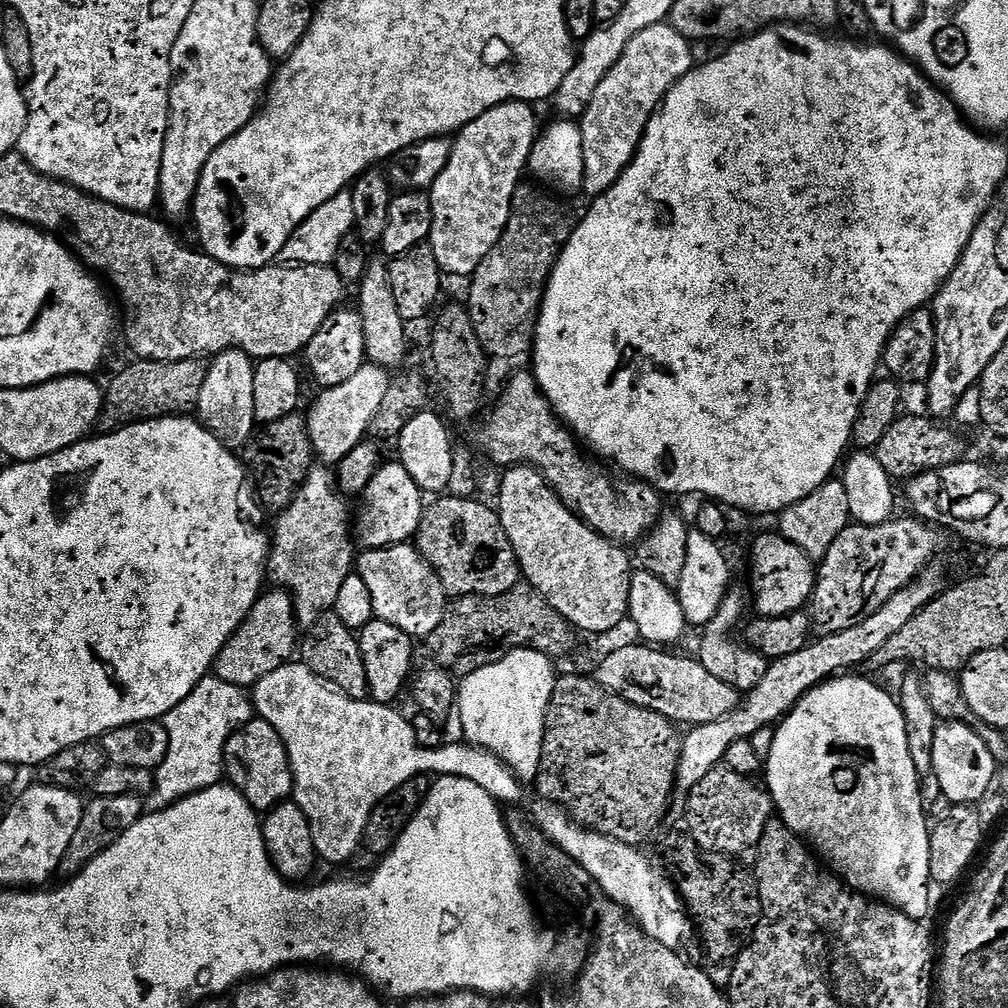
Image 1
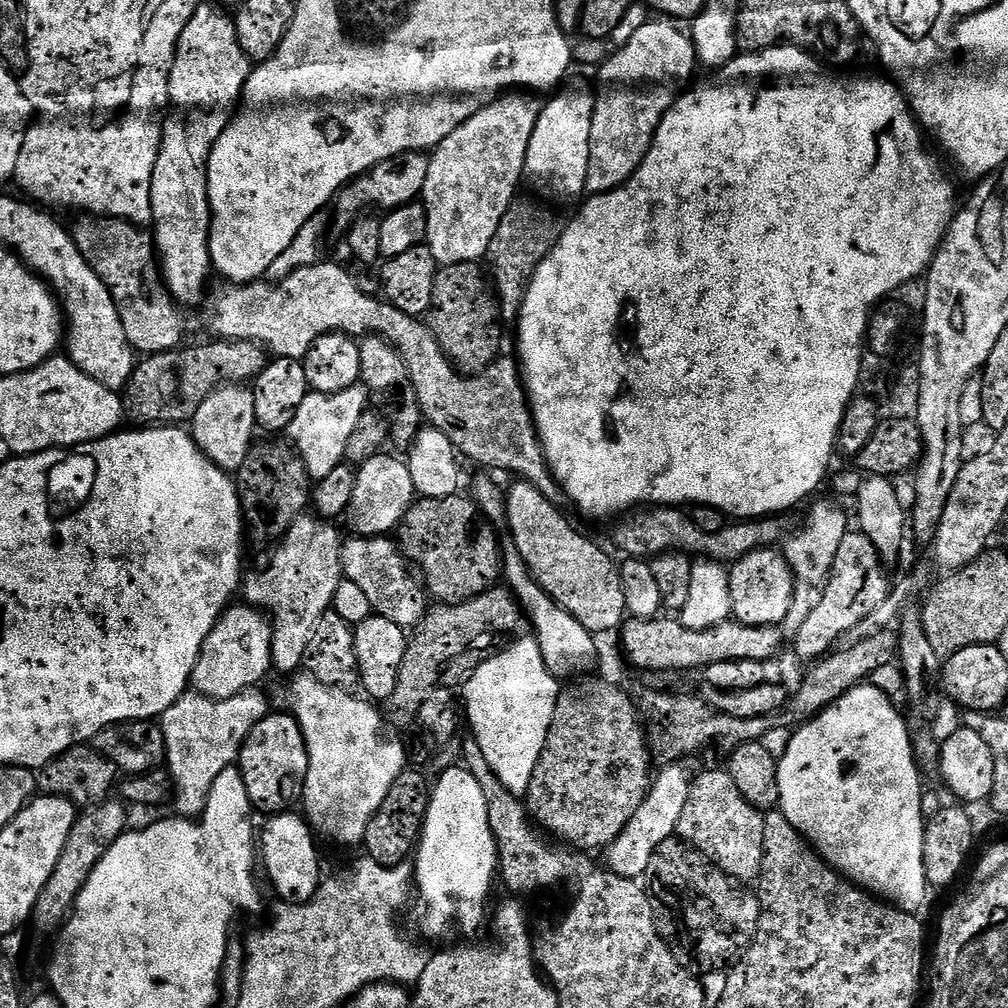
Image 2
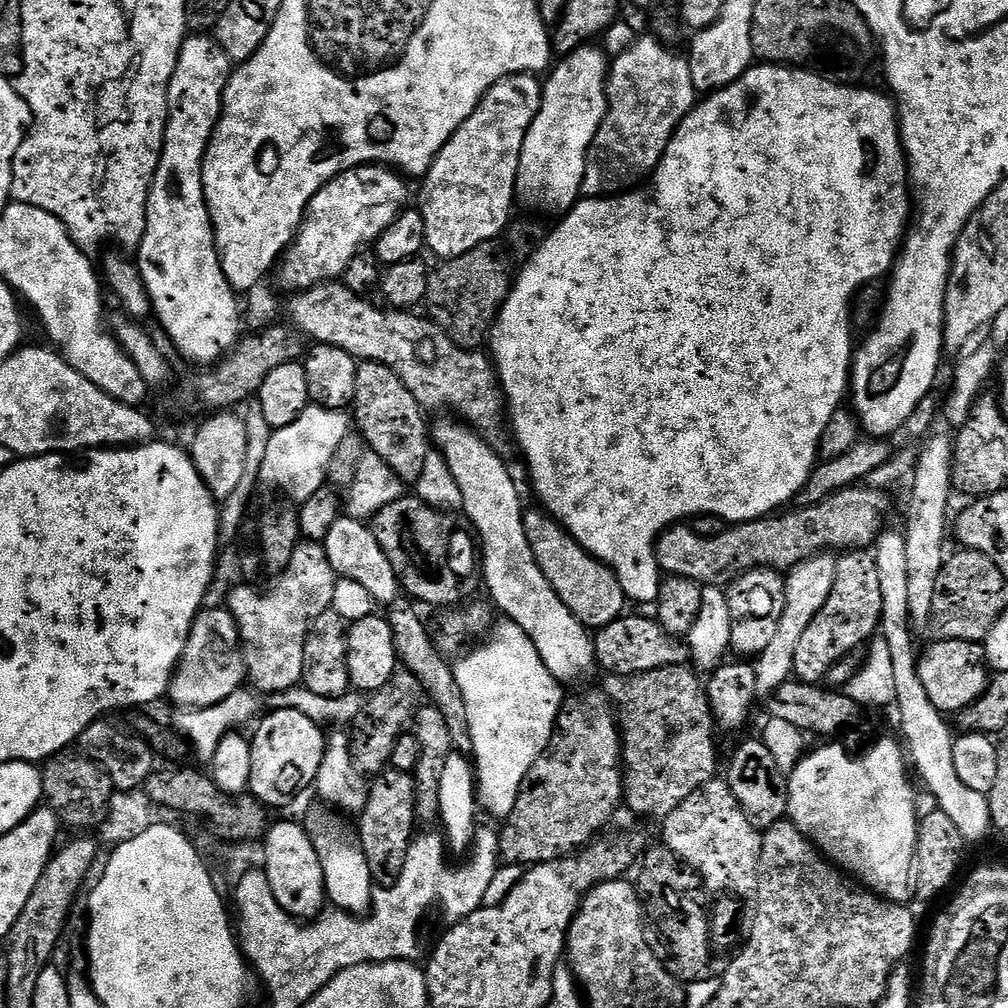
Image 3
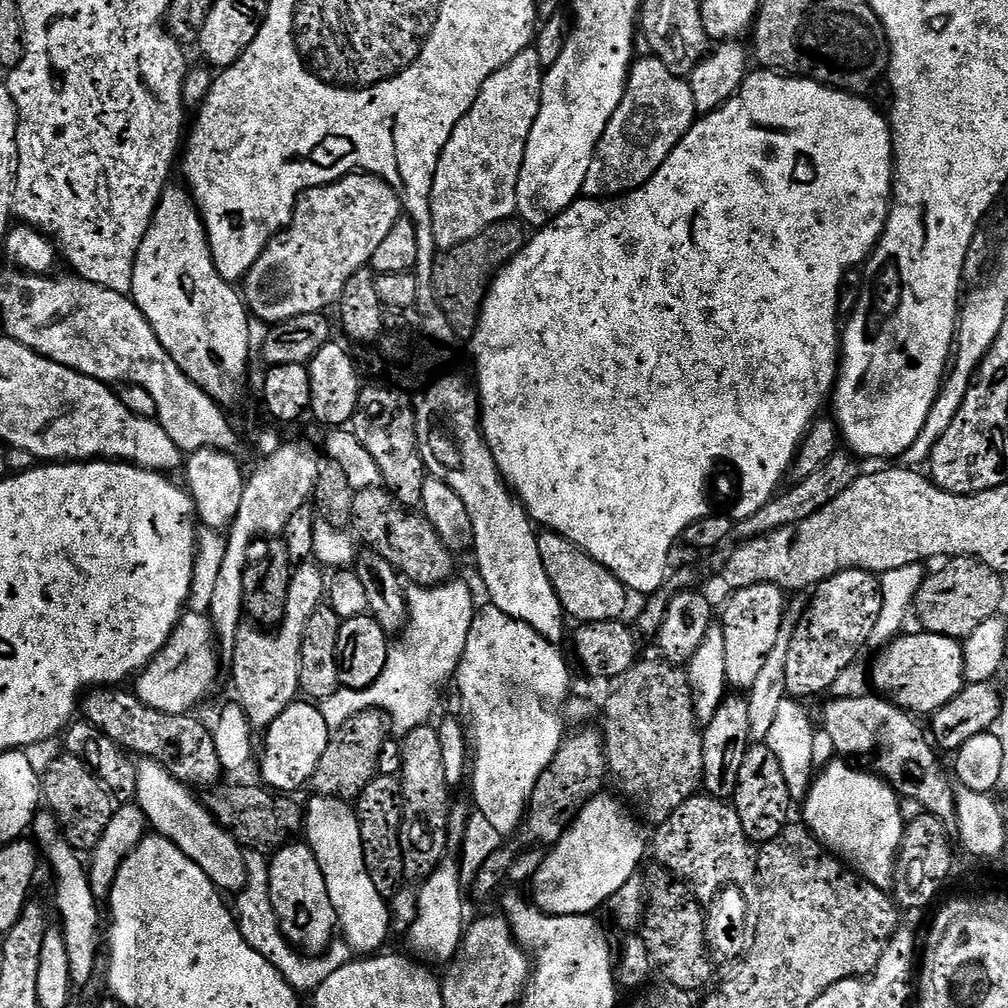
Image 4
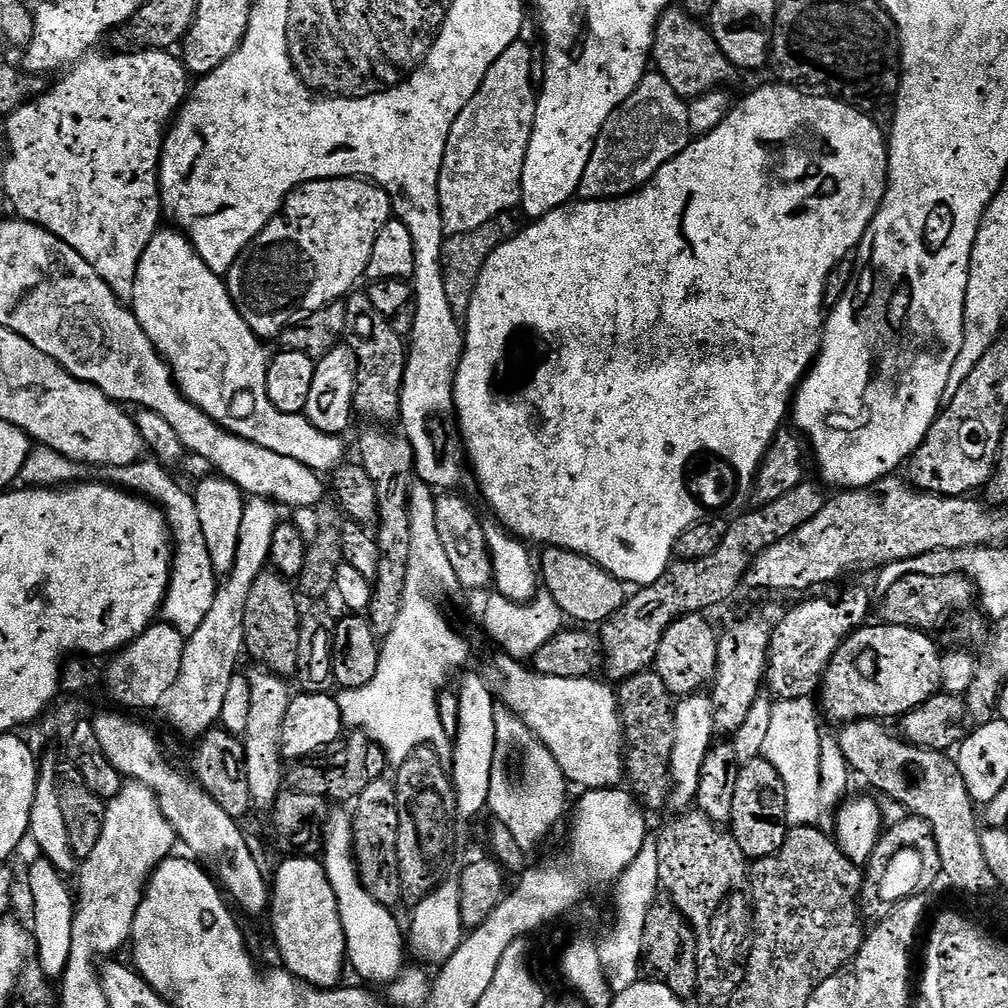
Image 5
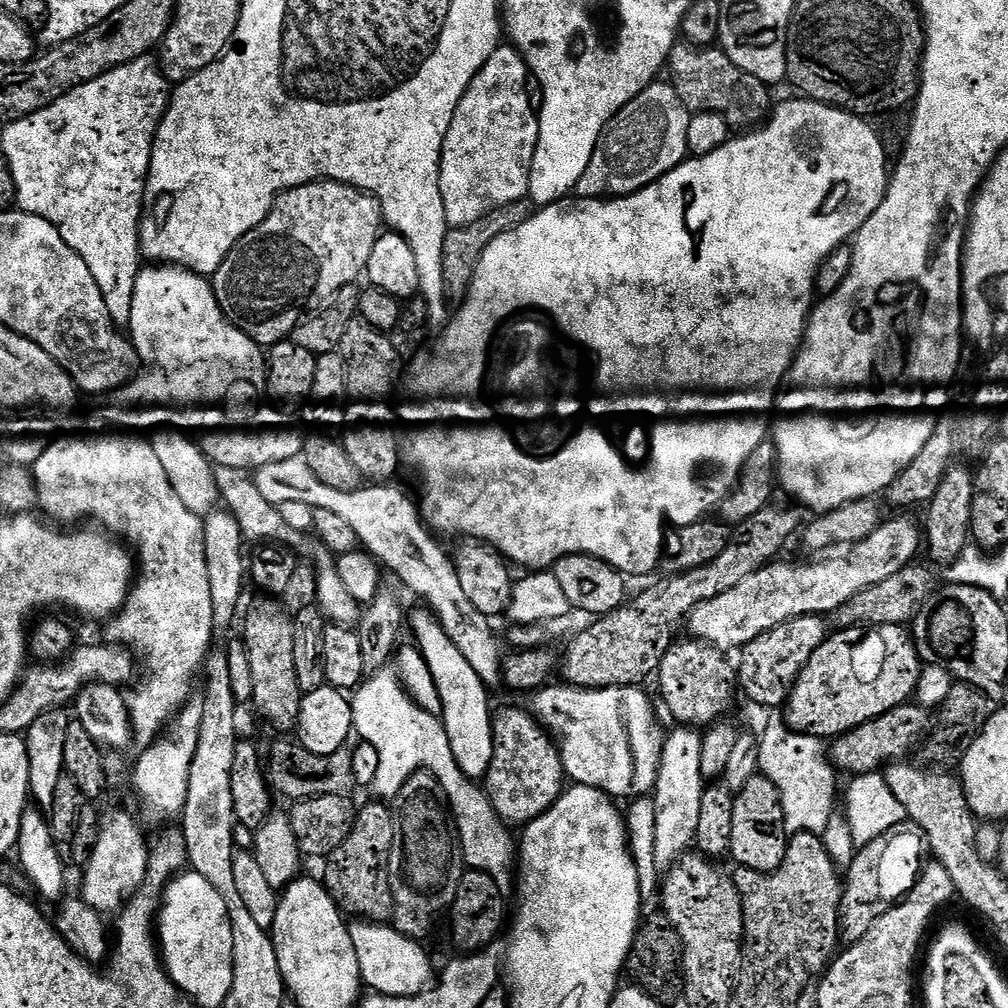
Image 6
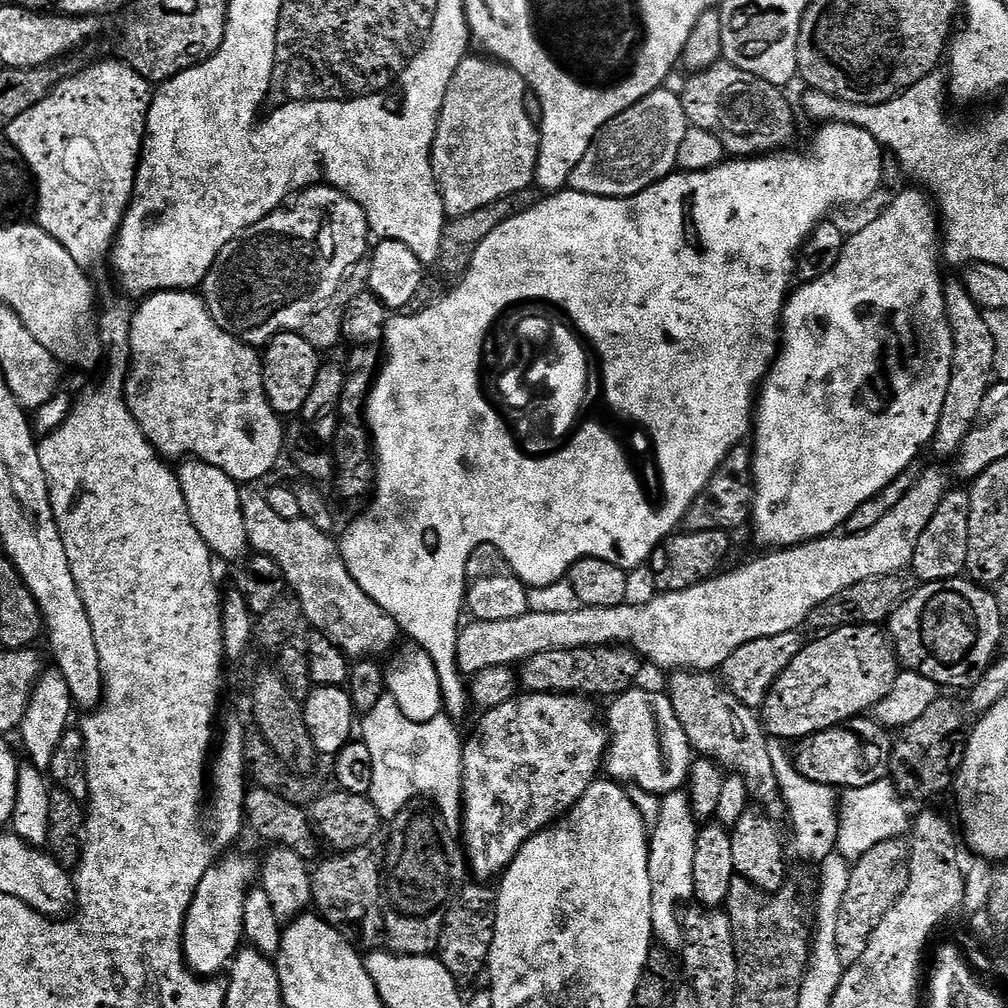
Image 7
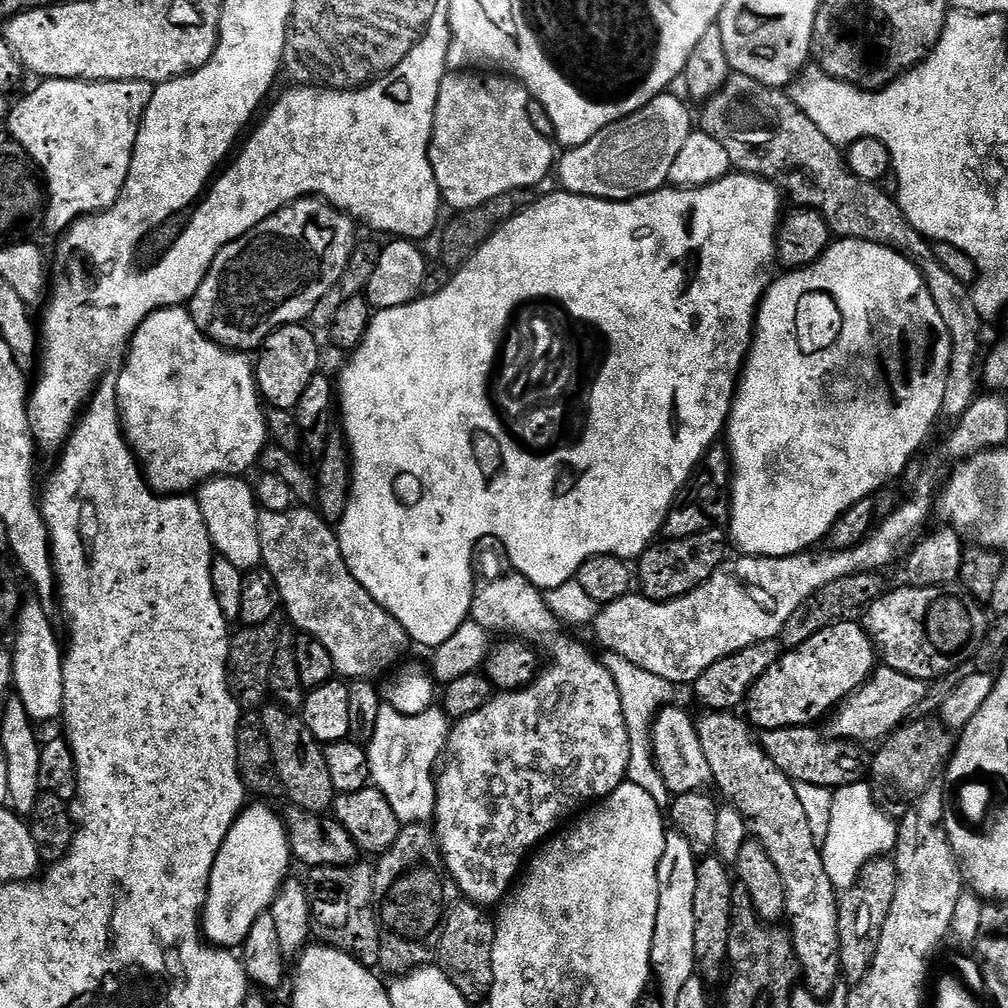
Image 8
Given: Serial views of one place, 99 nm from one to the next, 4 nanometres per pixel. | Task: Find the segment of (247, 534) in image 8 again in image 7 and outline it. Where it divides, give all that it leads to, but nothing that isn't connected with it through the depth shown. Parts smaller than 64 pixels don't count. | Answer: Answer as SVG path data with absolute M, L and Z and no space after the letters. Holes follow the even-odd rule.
M188 458L179 465L178 477L180 479L180 489L186 502L186 510L202 538L208 543L209 548L217 557L225 556L226 559L232 560L235 556L243 557L245 550L249 547L246 532L246 523L243 522L242 502L240 501L241 485L230 479L218 466L210 466L204 460Z

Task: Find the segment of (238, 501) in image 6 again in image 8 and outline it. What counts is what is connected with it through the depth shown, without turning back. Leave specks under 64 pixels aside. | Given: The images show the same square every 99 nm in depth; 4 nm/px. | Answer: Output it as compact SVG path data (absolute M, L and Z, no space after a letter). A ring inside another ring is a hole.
M296 506L293 507L290 512L278 512L278 511L266 511L262 510L259 516L259 541L262 544L262 562L267 571L271 574L278 585L280 594L280 601L283 611L287 612L291 622L298 628L303 635L312 636L318 638L322 642L322 646L326 647L326 650L330 653L330 658L334 660L334 666L336 673L339 677L346 680L353 679L373 679L376 676L382 674L385 675L394 664L399 665L408 648L412 646L412 641L409 638L408 631L402 626L400 622L393 615L391 615L384 607L381 606L376 599L373 598L368 591L358 582L356 578L350 573L349 567L346 566L345 559L342 558L341 546L339 535L335 532L335 529L325 523L321 518L319 511L312 509L308 506Z

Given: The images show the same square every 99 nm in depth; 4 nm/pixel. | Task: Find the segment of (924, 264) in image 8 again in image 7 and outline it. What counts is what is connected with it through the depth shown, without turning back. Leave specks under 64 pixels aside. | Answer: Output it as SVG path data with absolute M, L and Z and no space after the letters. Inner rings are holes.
M721 62L713 68L689 75L680 95L691 127L706 130L722 142L725 153L732 158L755 158L776 154L796 132L796 116L792 104L777 85L766 82L738 66ZM956 278L952 281L949 279L945 283L944 301L952 335L952 369L950 386L946 386L946 399L942 402L942 414L938 418L938 426L932 436L930 448L940 456L955 457L966 434L970 434L972 425L980 418L982 398L986 398L986 394L993 386L994 373L998 368L996 358L998 345L993 325L988 325L989 317L976 305L974 298L970 298L963 279Z

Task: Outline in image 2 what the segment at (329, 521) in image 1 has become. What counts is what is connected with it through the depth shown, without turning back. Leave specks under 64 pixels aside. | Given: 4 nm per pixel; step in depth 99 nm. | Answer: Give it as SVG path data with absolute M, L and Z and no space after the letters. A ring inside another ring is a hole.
M315 514L301 516L292 523L284 539L279 541L268 569L265 572L249 571L243 577L243 599L249 605L263 610L271 619L272 667L277 673L296 674L304 668L306 650L322 618L332 608L344 576L344 540L336 527L335 523Z

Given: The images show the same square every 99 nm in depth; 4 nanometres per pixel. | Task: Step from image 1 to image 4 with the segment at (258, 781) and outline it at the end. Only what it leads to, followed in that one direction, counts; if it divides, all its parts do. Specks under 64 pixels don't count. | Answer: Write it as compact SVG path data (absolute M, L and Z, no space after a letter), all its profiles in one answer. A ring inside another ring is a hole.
M312 702L291 704L263 733L264 757L260 760L263 783L276 794L296 794L300 787L311 781L322 754L326 754L330 729L321 709Z

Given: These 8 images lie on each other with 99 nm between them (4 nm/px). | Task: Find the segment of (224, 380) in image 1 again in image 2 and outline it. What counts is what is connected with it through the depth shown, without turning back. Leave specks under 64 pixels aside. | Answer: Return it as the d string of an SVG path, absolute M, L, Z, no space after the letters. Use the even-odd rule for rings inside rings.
M225 384L215 388L197 407L190 421L190 435L209 460L213 460L224 472L239 473L246 462L252 445L257 439L258 425L254 412L252 388L243 384Z

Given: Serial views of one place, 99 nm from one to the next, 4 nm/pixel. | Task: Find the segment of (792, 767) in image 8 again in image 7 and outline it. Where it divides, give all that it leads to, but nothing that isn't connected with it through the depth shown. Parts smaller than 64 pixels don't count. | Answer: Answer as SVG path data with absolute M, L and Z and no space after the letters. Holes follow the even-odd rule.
M857 718L805 736L799 741L800 753L795 753L794 763L803 778L835 790L871 786L889 775L893 743L893 733L879 720Z

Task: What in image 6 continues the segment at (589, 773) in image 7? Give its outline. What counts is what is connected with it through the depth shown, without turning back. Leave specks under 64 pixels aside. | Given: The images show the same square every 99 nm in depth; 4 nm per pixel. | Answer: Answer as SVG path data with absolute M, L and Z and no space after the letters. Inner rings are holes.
M508 708L505 712L495 713L492 721L492 737L494 738L494 758L492 771L486 777L488 797L492 801L494 810L506 825L527 826L547 811L566 788L566 775L557 741L546 734L540 721L532 715L531 711L524 709L523 712L520 708Z

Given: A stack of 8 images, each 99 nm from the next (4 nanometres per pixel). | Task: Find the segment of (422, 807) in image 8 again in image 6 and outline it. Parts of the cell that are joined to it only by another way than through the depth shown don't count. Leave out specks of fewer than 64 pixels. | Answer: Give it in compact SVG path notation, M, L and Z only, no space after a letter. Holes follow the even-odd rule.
M393 667L383 668L365 679L360 688L352 696L352 722L355 733L361 741L374 746L378 753L378 778L374 778L371 791L377 792L380 798L395 798L402 790L402 786L416 772L432 771L442 779L442 788L446 792L448 804L451 806L452 817L459 834L460 850L463 854L465 867L475 872L484 872L494 879L503 897L515 893L517 885L516 869L518 866L518 844L512 838L511 829L504 823L493 808L487 791L480 787L469 776L456 774L453 780L448 778L448 764L450 768L450 753L448 751L448 736L444 733L443 721L436 715L422 710L409 696L404 688L399 673Z

